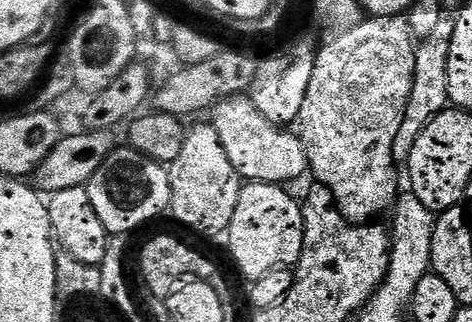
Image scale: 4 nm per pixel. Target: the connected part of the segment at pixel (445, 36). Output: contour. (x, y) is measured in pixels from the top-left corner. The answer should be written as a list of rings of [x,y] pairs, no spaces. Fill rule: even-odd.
[[[443,17],[430,37],[421,42],[414,57],[414,89],[410,89],[410,101],[406,105],[406,117],[402,117],[402,129],[398,129],[398,137],[394,137],[394,157],[397,164],[407,164],[410,149],[414,149],[414,141],[418,141],[418,133],[426,129],[426,125],[438,113],[442,113],[450,103],[450,41],[454,41],[455,18]]]

